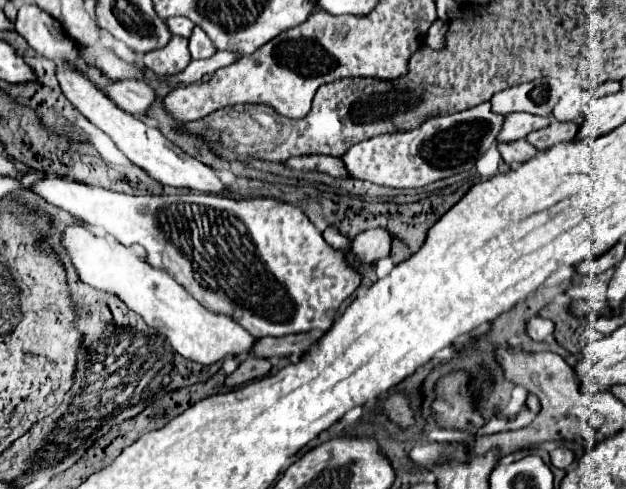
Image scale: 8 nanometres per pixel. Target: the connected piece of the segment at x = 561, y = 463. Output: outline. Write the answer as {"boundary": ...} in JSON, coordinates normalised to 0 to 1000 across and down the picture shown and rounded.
{"boundary":[[[888,914],[885,922],[879,922],[879,943],[882,943],[885,955],[904,959],[907,951],[917,947],[917,926],[914,922],[904,926],[904,914]]]}

